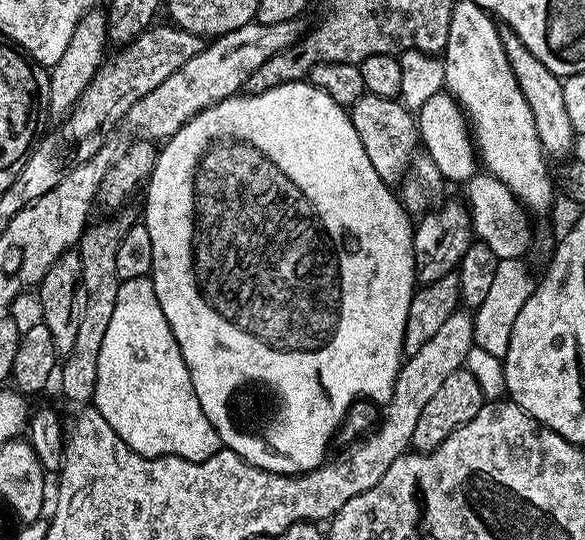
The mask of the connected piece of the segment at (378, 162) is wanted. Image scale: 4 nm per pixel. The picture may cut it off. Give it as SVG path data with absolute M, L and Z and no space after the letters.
M367 94L355 102L354 107L349 109L349 114L352 126L356 126L356 134L360 134L360 146L364 146L368 154L368 162L376 166L376 174L380 174L385 184L401 185L402 177L420 148L415 113L405 108L401 99L389 100Z

